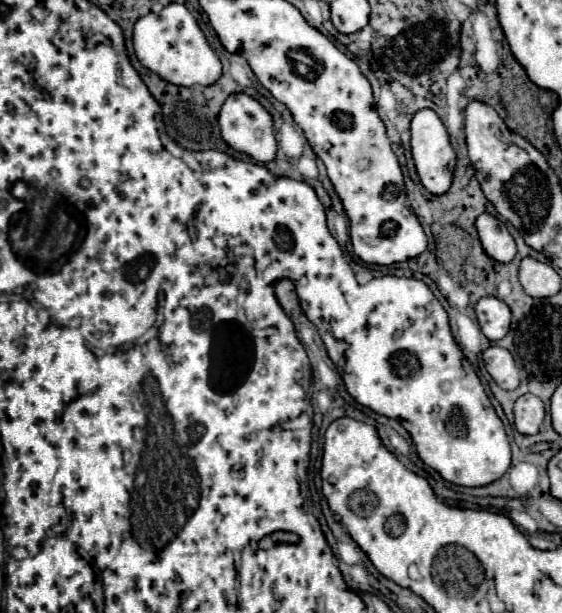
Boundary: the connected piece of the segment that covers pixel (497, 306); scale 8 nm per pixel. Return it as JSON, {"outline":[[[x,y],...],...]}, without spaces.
{"outline":[[[487,296],[481,298],[475,304],[475,316],[479,320],[479,326],[483,330],[483,334],[497,342],[501,340],[507,332],[509,332],[509,324],[511,324],[511,310],[505,302],[501,302],[499,298]]]}

